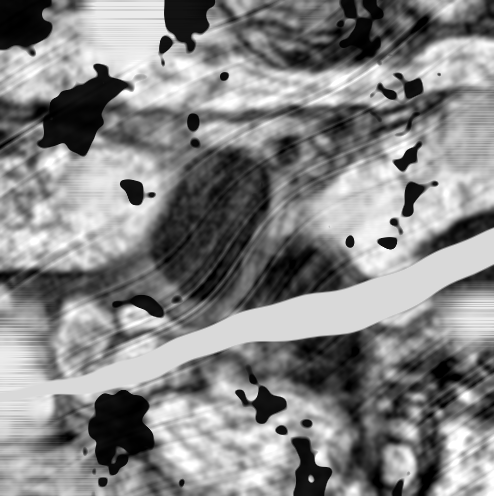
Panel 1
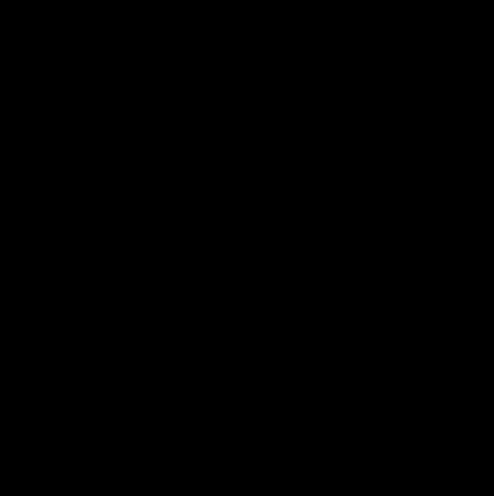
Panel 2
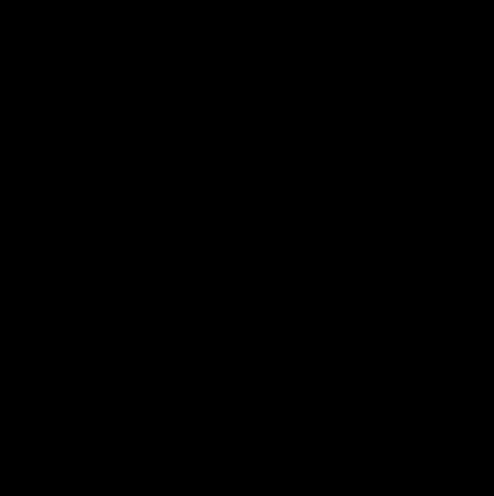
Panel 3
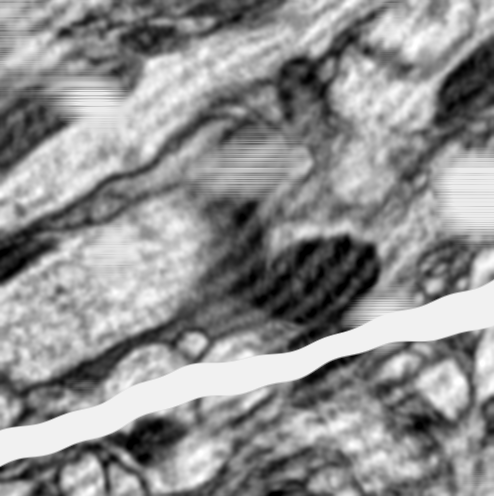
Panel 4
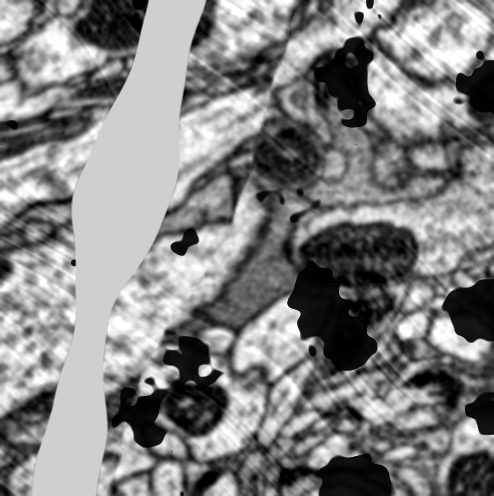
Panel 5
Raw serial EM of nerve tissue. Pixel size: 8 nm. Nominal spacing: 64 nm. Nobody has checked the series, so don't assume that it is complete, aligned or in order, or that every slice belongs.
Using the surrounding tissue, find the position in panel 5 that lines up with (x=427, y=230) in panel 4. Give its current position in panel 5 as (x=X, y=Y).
(x=470, y=229)

